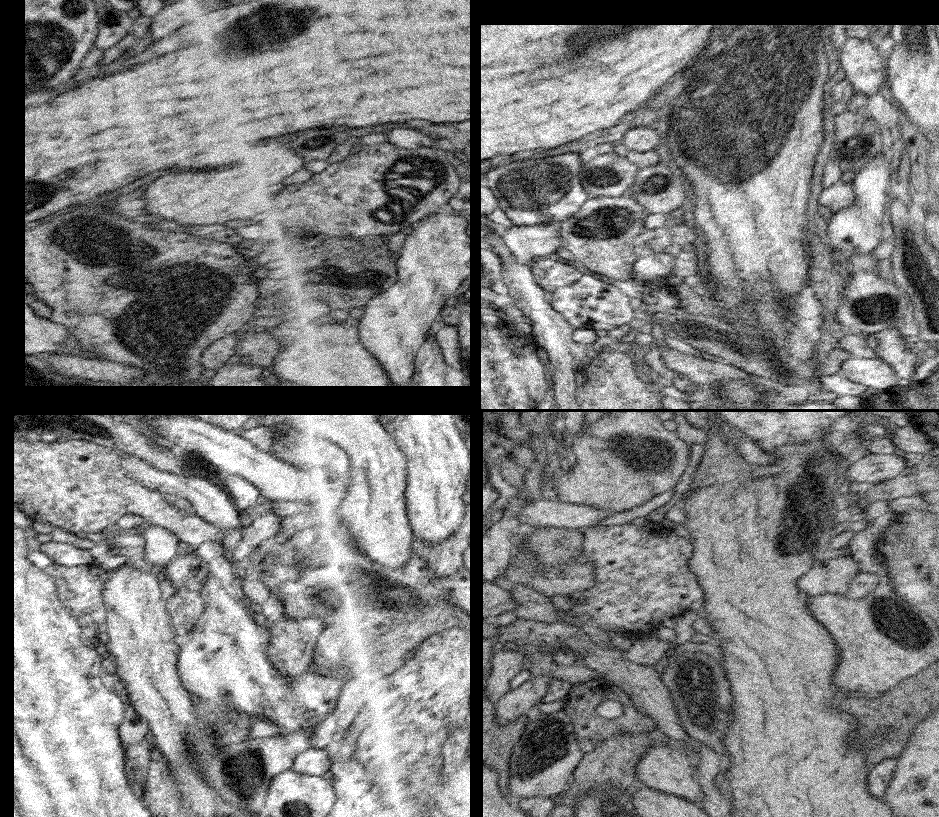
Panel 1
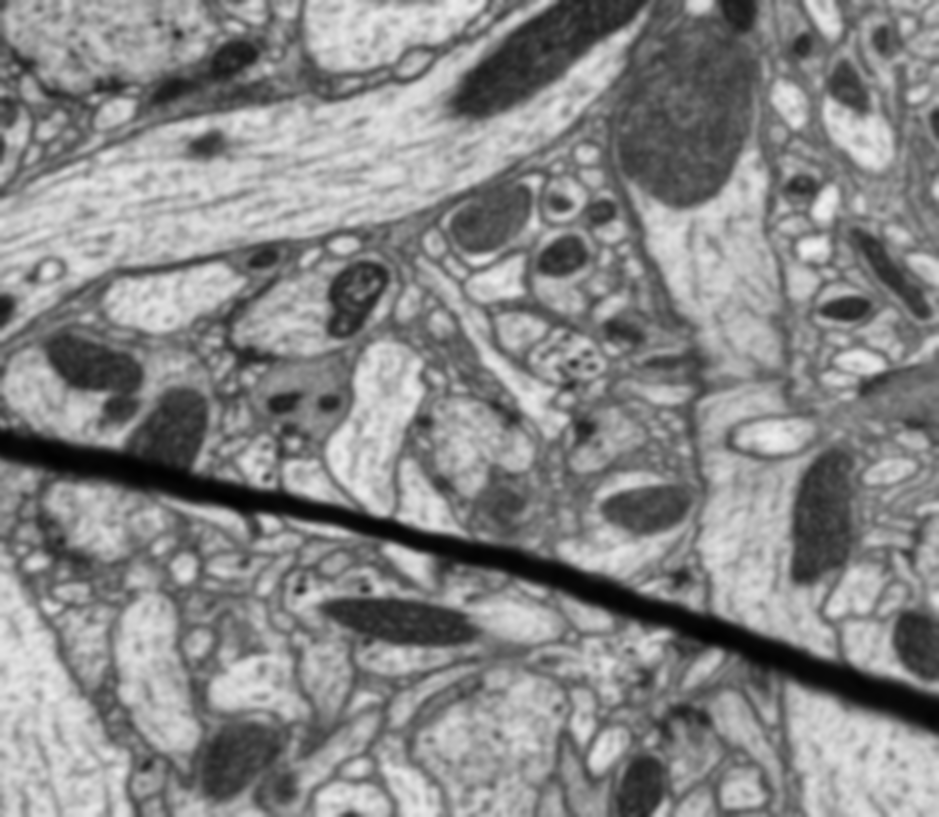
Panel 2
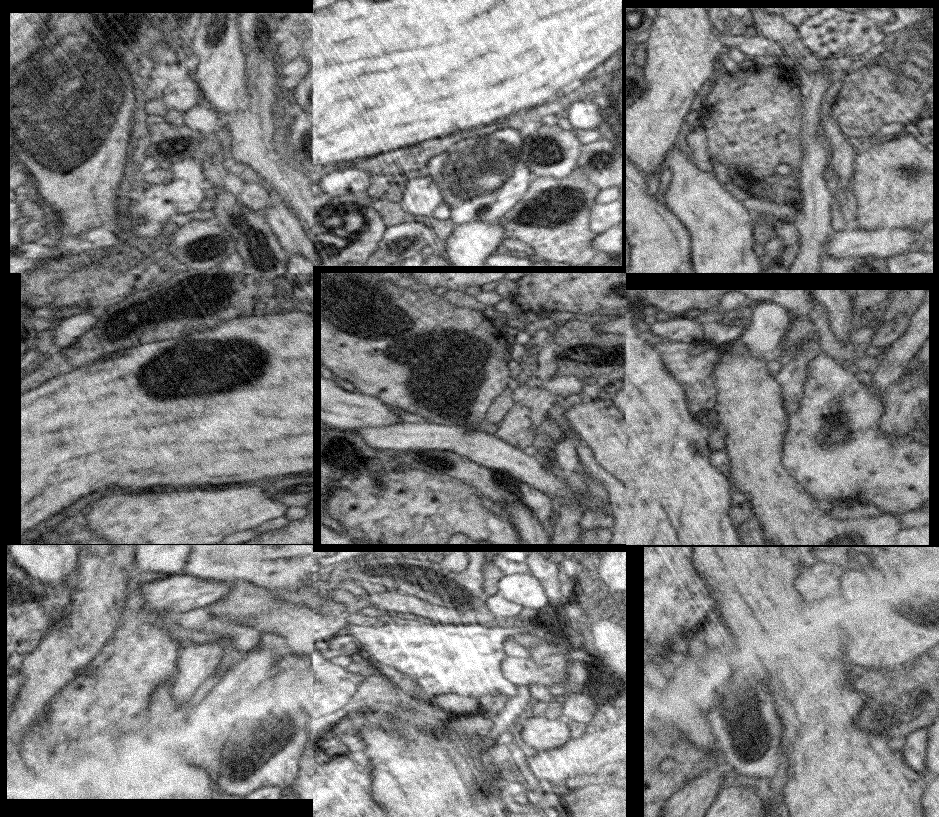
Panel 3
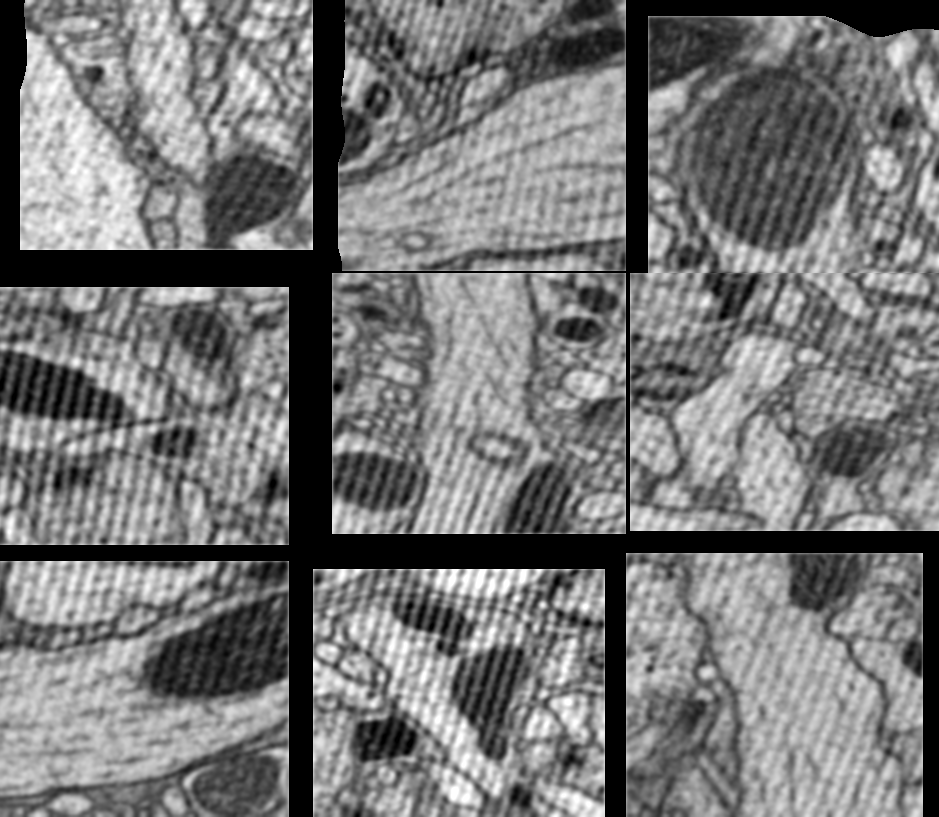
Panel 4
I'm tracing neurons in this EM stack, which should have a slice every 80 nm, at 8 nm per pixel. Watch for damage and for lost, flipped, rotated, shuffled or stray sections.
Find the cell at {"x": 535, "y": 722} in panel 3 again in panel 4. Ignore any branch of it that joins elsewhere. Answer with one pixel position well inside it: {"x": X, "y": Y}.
{"x": 603, "y": 505}

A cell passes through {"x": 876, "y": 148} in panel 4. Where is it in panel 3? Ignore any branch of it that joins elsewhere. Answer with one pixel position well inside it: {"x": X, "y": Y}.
{"x": 175, "y": 87}

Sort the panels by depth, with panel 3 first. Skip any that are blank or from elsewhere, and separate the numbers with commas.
3, 1, 2, 4

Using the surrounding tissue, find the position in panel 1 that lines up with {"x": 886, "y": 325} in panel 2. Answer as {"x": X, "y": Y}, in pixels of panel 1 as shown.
{"x": 901, "y": 334}

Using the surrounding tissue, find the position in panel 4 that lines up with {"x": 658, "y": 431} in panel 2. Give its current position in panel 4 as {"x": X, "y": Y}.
{"x": 396, "y": 407}

